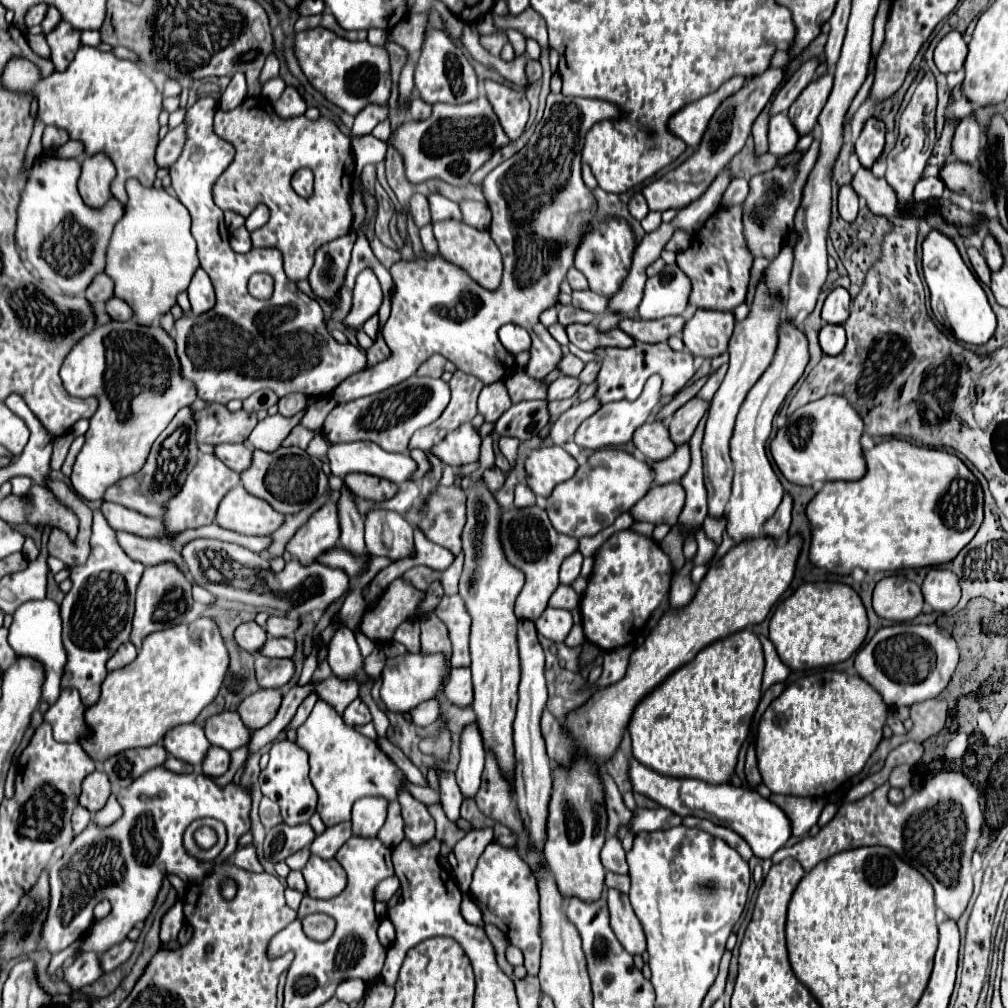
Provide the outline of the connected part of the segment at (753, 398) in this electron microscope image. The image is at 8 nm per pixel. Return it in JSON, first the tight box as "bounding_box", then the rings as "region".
{"bounding_box":[726,320,808,544],"region":[[[782,320],[778,330],[778,348],[774,354],[772,364],[760,376],[756,386],[748,392],[748,398],[744,400],[744,406],[740,408],[740,414],[736,418],[734,434],[732,434],[732,446],[730,456],[734,462],[734,484],[732,484],[732,496],[726,506],[726,532],[734,540],[734,544],[758,538],[762,534],[764,524],[774,516],[776,508],[782,502],[784,488],[774,474],[768,456],[766,456],[766,440],[770,436],[772,418],[776,416],[778,408],[782,406],[786,394],[792,390],[792,386],[800,380],[804,374],[804,368],[808,364],[808,340],[800,332],[798,326]]]}

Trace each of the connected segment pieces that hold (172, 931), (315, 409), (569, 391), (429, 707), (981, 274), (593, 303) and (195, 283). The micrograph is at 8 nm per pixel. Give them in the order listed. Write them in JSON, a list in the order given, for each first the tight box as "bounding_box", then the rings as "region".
[{"bounding_box":[160,898,184,944],"region":[[[180,898],[177,899],[176,903],[172,907],[172,910],[164,916],[162,920],[162,930],[160,930],[160,940],[164,944],[176,940],[180,930],[182,929],[184,922],[183,915],[183,902]]]},{"bounding_box":[300,396,336,430],"region":[[[332,396],[322,398],[322,400],[316,400],[316,402],[306,410],[306,414],[302,416],[300,424],[302,424],[304,428],[310,428],[310,430],[322,428],[322,424],[324,424],[328,412],[330,412],[334,406],[336,406],[336,400],[334,400]]]},{"bounding_box":[548,376,580,400],"region":[[[558,376],[548,386],[548,400],[564,400],[564,398],[570,398],[578,388],[580,388],[580,380],[578,378]]]},{"bounding_box":[412,698,442,726],"region":[[[432,698],[428,702],[422,702],[416,710],[412,710],[412,722],[418,724],[418,726],[430,726],[432,722],[436,722],[440,718],[440,710],[442,708],[442,702]]]},{"bounding_box":[968,248,990,286],"region":[[[968,248],[968,258],[970,258],[970,264],[972,264],[976,276],[980,278],[980,282],[988,286],[990,284],[990,270],[988,270],[988,264],[986,264],[984,256],[976,248]]]},{"bounding_box":[572,290,608,312],"region":[[[590,290],[584,292],[572,292],[572,306],[578,306],[586,312],[604,312],[604,306],[608,304],[608,298],[600,298],[600,294],[592,294]]]},{"bounding_box":[188,268,214,314],"region":[[[198,268],[192,276],[192,282],[188,286],[188,298],[190,298],[190,304],[192,304],[192,312],[194,314],[202,314],[206,310],[210,310],[214,306],[214,288],[212,288],[212,282],[208,278],[208,274]]]}]

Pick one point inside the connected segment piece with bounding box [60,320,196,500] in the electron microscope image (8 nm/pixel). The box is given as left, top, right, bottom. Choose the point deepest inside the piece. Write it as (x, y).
(133, 370)

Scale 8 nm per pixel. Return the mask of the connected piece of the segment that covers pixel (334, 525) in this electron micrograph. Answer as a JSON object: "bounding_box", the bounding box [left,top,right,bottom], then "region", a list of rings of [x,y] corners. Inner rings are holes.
{"bounding_box":[286,502,338,564],"region":[[[328,502],[290,538],[286,550],[304,564],[312,564],[324,550],[338,542],[338,512],[336,504]]]}

